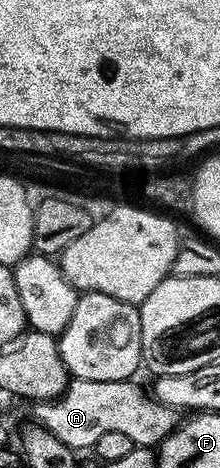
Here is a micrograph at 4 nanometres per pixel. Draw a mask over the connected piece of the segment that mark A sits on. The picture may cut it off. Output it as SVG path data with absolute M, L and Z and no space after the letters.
M75 379L55 401L40 401L34 406L34 420L74 451L94 450L105 431L121 431L137 447L155 447L180 424L181 417L170 405L162 405L134 380L94 381Z

